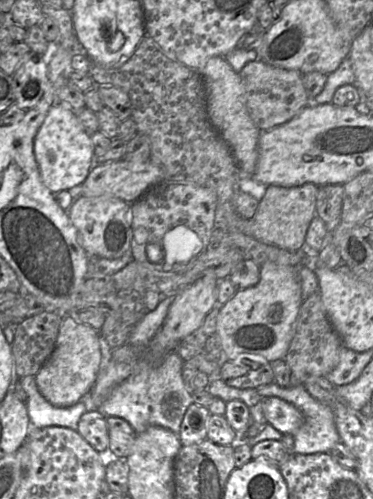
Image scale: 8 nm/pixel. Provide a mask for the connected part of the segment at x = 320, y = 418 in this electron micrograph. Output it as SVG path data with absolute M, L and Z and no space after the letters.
M275 382L256 388L261 398L277 397L294 405L303 416L303 424L293 435L293 454L329 454L330 450L338 443L340 437L335 427L334 416L331 408L314 399L304 388L303 384L293 385L288 388L278 386Z

